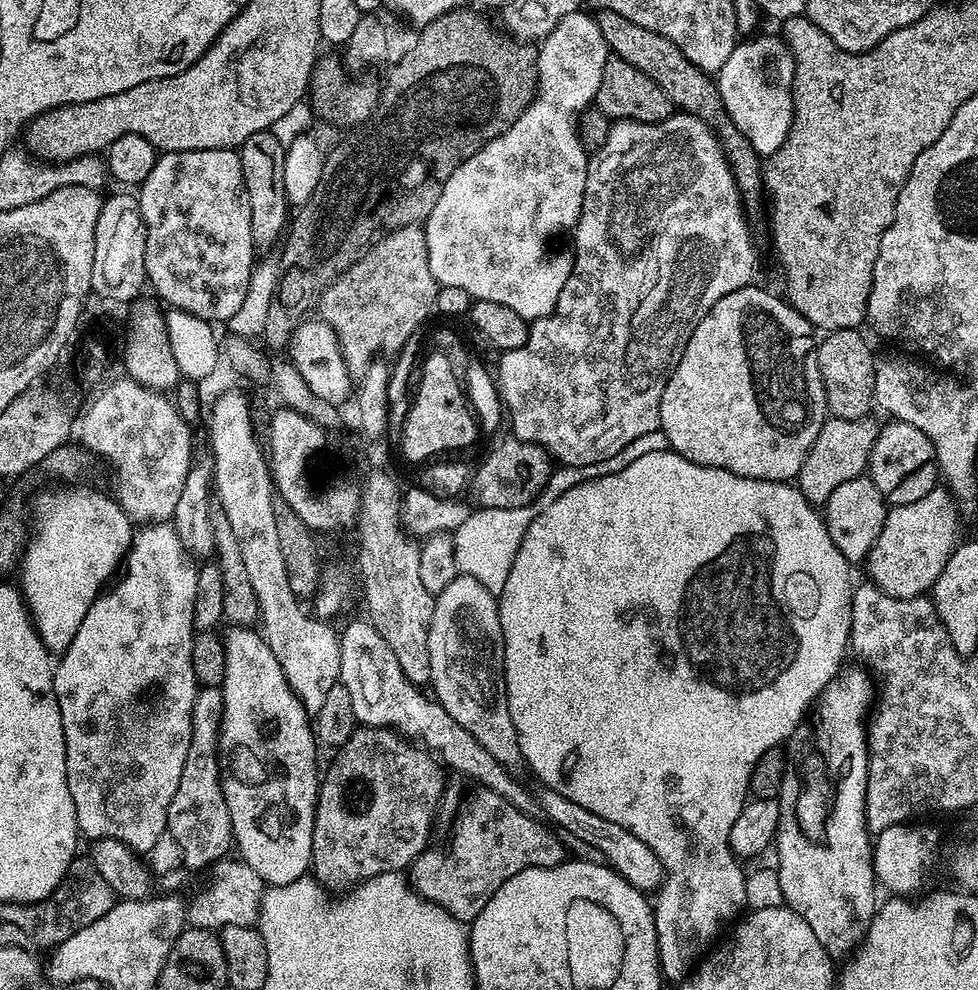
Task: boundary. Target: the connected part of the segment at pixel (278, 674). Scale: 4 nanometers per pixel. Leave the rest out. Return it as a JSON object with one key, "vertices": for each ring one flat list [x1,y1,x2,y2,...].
{"vertices":[[229,627,223,633,226,650,226,674,224,675,224,713,220,723,218,755,220,781,230,810,230,826,235,851,239,859,258,870,268,886,286,886,302,878,312,867,312,839,316,817,316,797,321,777,316,776,316,733,310,714,300,699,290,690,274,650,259,631,251,628]]}

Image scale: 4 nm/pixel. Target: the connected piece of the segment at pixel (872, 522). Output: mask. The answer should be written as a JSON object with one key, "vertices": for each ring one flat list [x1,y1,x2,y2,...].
{"vertices":[[866,474,850,478,850,482,842,482,842,486,837,486,834,494,830,494,828,501,822,505,826,530,830,538,834,538,834,546,842,550,849,565,863,565,867,561,868,552,882,534,884,523,888,521,888,510,889,505,882,498,878,486,874,486,874,482]]}

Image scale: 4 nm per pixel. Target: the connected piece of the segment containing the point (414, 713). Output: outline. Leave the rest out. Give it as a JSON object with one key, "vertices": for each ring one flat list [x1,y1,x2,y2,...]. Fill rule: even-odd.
{"vertices":[[367,619,352,620,345,626,340,637,340,678,346,686,354,714,361,725,370,728,390,728,401,736,419,742,427,751,435,754,441,765,453,768,456,772,472,779,479,787,490,789,499,797,505,798,520,813,528,817,545,817,539,799,533,796,511,776,511,771,500,762,468,730,458,726,444,707,431,695,423,696,417,685,407,680,398,664,394,652,386,639,378,634]]}

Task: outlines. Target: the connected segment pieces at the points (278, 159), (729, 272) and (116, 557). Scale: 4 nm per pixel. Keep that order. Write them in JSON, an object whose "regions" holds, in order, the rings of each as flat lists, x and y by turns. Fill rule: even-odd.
{"regions":[[[271,132,250,134,238,149,242,162,242,178,246,182,246,194,250,198,250,234,252,247,257,253,271,253,278,241,285,235,290,220,290,205,283,188,285,171,285,147],[277,239,277,240,276,240]],[[677,111,675,114,666,117,661,124,647,124,646,122,634,122,633,120,615,121,609,127,608,133,606,134,606,142,602,142,602,146,598,151,591,153,588,157,586,188,582,194,582,210,576,223,575,233,570,240,574,249,570,278,566,278,566,286,562,286,562,294,558,294,558,302,550,315,544,316,540,320,531,321,527,342,521,348,510,350,499,357,501,359,500,376,498,374,499,395,503,407,506,409,507,423,512,423,512,428,510,428,511,435,517,436,518,439,525,440,531,444,537,444,539,448,545,448,553,461,559,462,560,464,590,466,594,462,602,462,606,458,618,454,618,450,622,450,622,446,626,446,629,442,634,442,634,438,642,438,642,434,650,434,651,432,657,431,660,427,660,399,662,398,662,390,666,386,668,375,676,367,676,363,680,361,680,355,686,346,686,342,690,338,690,334,694,330,694,326,698,326,698,322,702,322,702,318,706,318,706,314,712,309,714,302,726,298,726,294,730,294,734,290,749,287,753,283,752,271,756,268,756,252,752,249,752,236,748,233,748,220,744,215,746,215,746,209,741,201,738,186,734,182,734,174,730,170,728,159,724,157,724,149,720,147,720,141,717,140,716,133,707,124,703,124,697,116,690,116,686,112]],[[88,486,48,487,52,488,38,493,36,501,33,504,31,501,30,504,34,531,29,535,28,546,20,561,18,587,40,641,48,647,49,653,62,654,70,646,74,634,78,634,78,626,82,626,82,618,86,618,90,606,105,591,106,585,123,565,124,557,132,544,134,521,120,509,120,503,111,495,106,496,92,488,84,488]]]}

